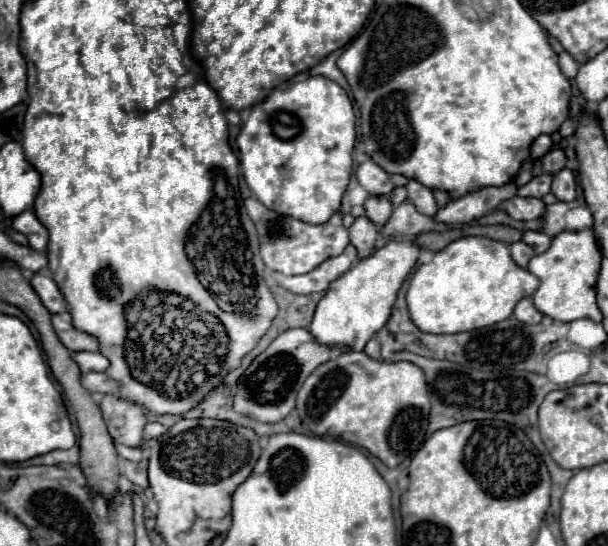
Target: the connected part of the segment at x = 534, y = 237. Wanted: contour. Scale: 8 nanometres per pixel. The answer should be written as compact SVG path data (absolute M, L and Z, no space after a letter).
M536 230L536 232L524 232L522 242L526 242L528 246L532 246L536 254L542 254L542 252L546 252L546 250L548 250L548 246L550 246L550 242L552 242L552 238L550 238L550 236L546 236L544 232L538 232L538 230Z

